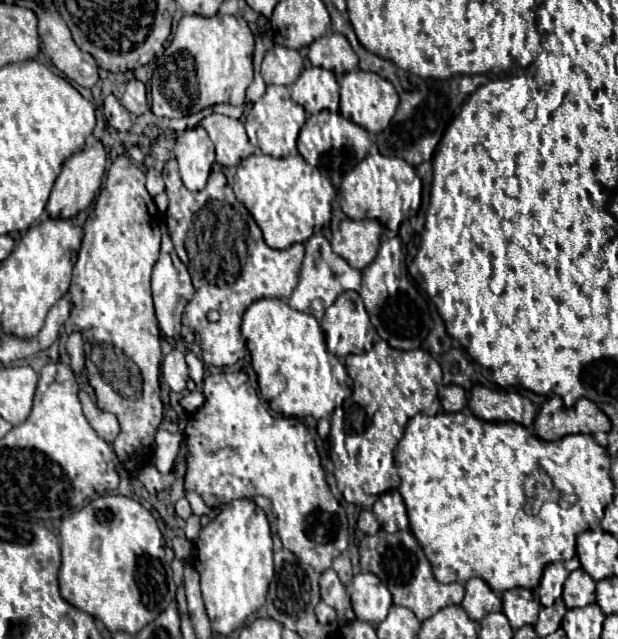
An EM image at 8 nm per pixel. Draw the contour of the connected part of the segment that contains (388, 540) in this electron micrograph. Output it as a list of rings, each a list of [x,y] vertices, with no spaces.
[[[379,529],[375,535],[367,535],[361,539],[359,555],[361,555],[361,559],[359,559],[361,571],[375,573],[391,591],[393,603],[411,609],[419,621],[429,619],[433,613],[437,613],[443,607],[459,605],[463,601],[465,589],[461,583],[443,585],[433,577],[431,565],[411,531],[387,533],[387,531]]]

